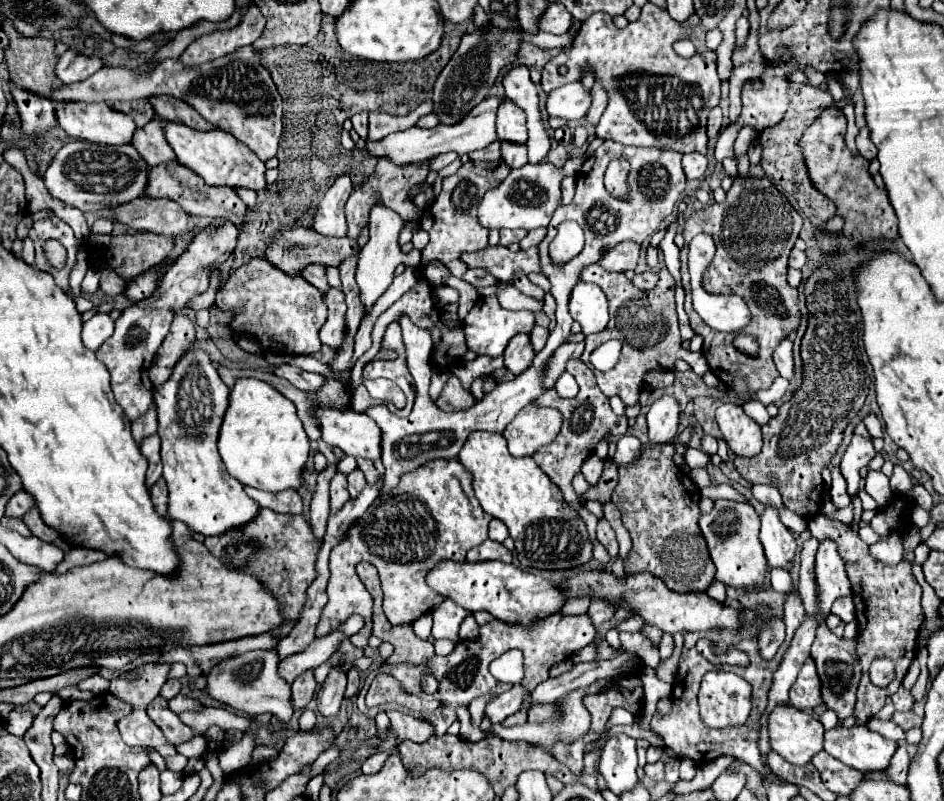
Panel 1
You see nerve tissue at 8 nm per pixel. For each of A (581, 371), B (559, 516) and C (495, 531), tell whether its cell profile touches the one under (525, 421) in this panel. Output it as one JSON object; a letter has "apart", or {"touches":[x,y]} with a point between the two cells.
{"A":{"touches":[560,426]},"B":{"touches":[509,451]},"C":"apart"}

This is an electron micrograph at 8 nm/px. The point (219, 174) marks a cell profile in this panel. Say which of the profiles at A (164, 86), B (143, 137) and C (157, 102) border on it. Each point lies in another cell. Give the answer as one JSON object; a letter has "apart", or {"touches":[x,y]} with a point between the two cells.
{"A":{"touches":[241,142]},"B":{"touches":[165,138]},"C":{"touches":[183,123]}}

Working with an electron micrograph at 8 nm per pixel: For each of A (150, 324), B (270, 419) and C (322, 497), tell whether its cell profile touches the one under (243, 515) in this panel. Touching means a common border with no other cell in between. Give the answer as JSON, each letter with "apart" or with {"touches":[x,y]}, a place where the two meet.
{"A":{"touches":[153,397]},"B":{"touches":[217,441]},"C":"apart"}

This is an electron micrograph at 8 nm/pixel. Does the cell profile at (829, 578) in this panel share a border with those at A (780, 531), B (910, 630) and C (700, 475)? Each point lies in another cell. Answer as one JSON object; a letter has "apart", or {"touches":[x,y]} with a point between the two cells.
{"A":"apart","B":{"touches":[842,560]},"C":"apart"}

